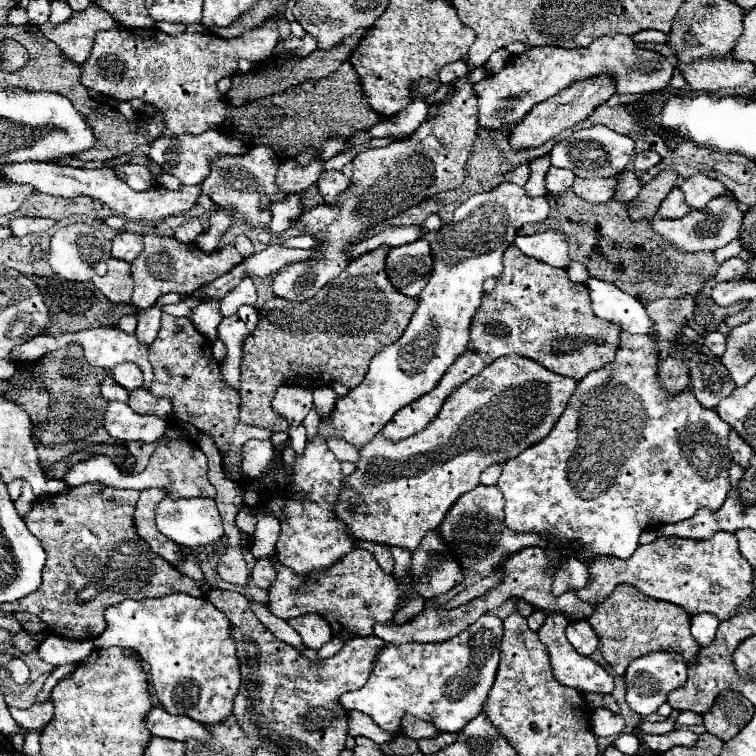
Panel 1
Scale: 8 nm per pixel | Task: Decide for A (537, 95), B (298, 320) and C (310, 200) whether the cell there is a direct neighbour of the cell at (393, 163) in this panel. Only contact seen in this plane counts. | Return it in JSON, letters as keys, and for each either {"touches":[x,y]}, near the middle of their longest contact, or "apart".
{"A":{"touches":[476,105]},"B":{"touches":[318,291]},"C":{"touches":[313,206]}}

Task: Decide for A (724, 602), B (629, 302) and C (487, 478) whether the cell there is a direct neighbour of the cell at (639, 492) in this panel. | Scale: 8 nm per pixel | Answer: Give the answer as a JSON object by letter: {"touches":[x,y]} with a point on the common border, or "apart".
{"A":{"touches":[613,555]},"B":{"touches":[633,334]},"C":{"touches":[499,474]}}

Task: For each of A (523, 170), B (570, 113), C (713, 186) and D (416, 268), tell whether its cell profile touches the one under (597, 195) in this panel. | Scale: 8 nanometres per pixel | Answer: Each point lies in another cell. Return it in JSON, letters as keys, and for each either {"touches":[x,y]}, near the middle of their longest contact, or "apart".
{"A":"apart","B":"apart","C":"apart","D":"apart"}

